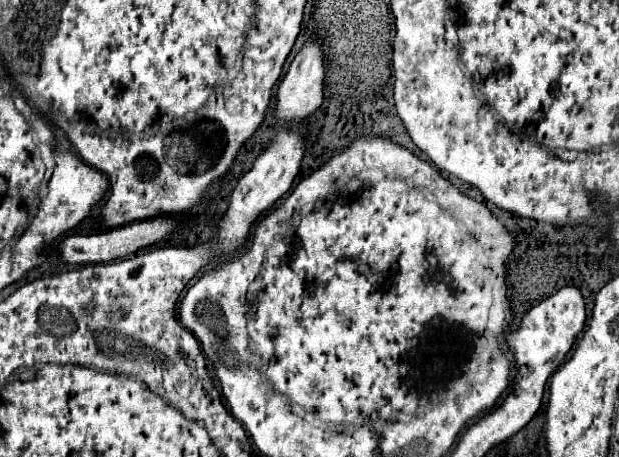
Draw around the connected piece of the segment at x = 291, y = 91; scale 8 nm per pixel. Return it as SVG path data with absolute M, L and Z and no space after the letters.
M309 42L295 56L287 76L279 84L277 102L275 102L275 118L283 122L297 122L313 114L323 102L323 78L325 78L325 68L321 58L321 46L317 42Z

